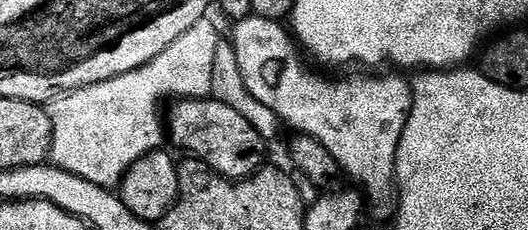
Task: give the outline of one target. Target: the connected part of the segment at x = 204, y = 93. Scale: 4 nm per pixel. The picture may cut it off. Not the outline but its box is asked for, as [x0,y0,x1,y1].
[49,17,219,188]

